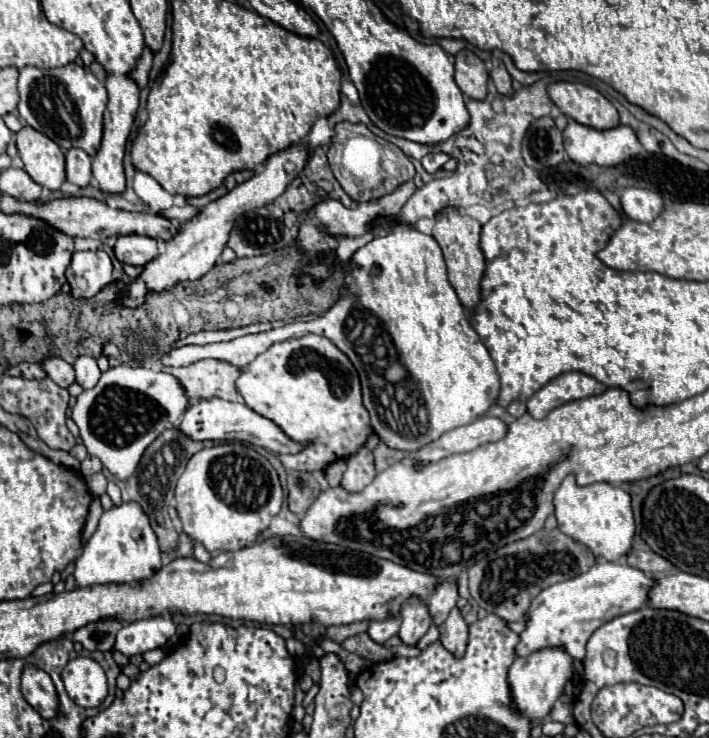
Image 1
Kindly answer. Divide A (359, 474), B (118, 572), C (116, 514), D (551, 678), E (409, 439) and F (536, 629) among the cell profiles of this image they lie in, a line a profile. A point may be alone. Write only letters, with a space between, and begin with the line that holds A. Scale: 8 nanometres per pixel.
A
B C
D
E
F

